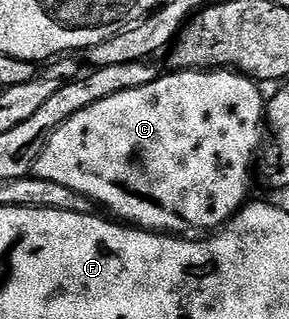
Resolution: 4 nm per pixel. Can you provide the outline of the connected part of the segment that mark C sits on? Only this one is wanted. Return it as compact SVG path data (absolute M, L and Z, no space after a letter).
M188 69L185 71L170 71L160 75L148 87L136 87L132 91L120 91L120 95L112 95L112 99L100 99L100 103L92 103L92 107L84 107L68 123L64 123L48 139L44 151L36 159L32 170L33 176L48 179L52 183L61 183L63 187L72 187L72 191L80 191L95 206L107 209L105 212L111 218L131 226L148 229L152 233L165 233L167 235L190 235L193 229L198 231L217 231L226 224L230 218L237 215L238 210L247 204L250 193L250 168L255 168L256 158L264 145L264 97L257 84L242 73L228 69L212 69L199 71Z

